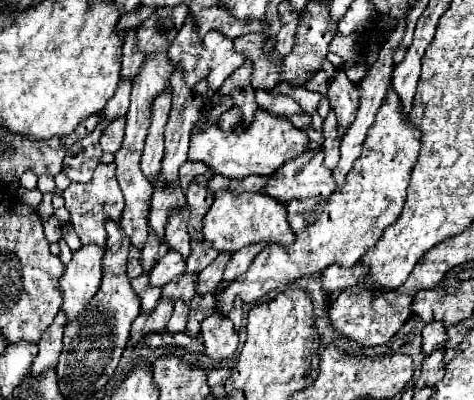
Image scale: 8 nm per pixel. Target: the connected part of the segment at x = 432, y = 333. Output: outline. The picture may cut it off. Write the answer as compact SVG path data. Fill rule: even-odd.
M440 321L428 323L422 329L422 353L430 355L436 349L442 349L446 343L446 327Z

